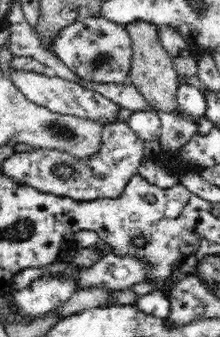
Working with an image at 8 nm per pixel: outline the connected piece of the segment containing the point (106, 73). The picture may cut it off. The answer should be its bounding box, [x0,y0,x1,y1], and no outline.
[49,17,132,85]

